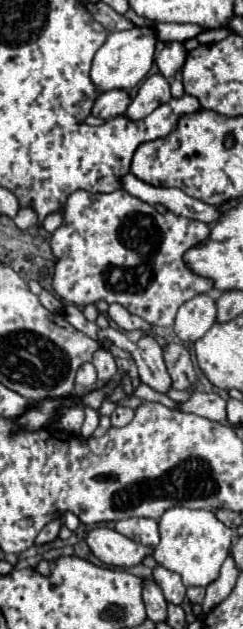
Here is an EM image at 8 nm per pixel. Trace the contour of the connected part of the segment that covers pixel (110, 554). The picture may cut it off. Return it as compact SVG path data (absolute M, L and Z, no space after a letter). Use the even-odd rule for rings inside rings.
M108 527L88 531L86 543L102 563L112 567L136 567L144 561L144 557L154 553L152 547L132 541Z

